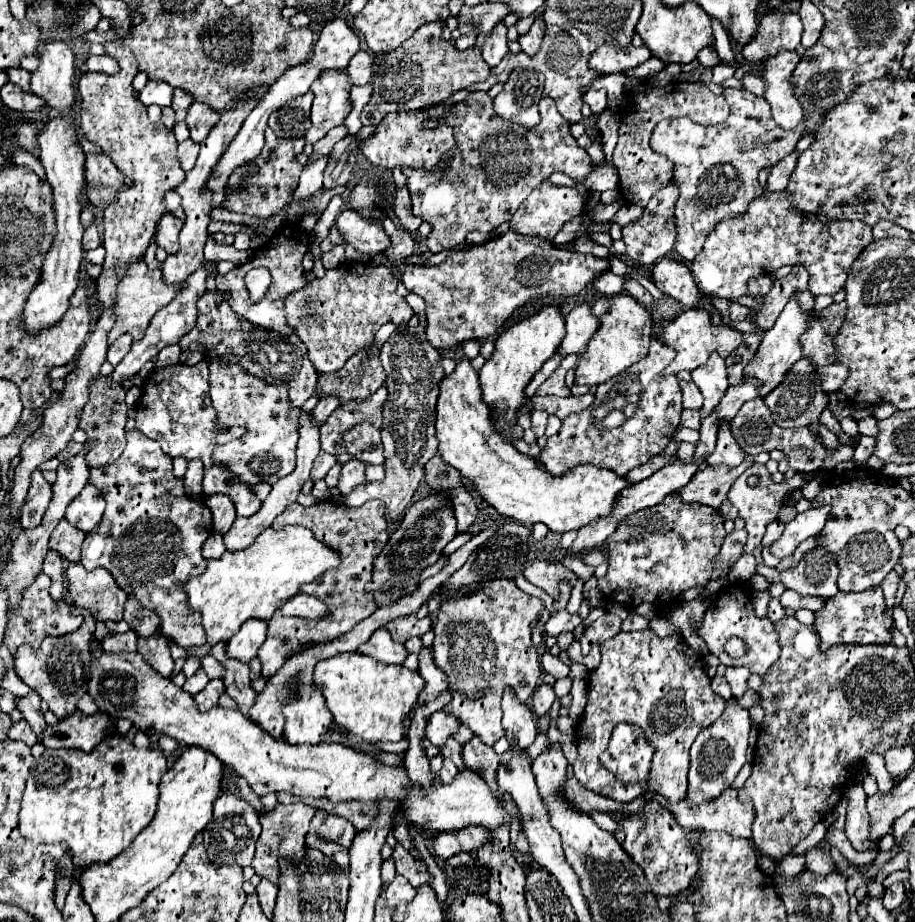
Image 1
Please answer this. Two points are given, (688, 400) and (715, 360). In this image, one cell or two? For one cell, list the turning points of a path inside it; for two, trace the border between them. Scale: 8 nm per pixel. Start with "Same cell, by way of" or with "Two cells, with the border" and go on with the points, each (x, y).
Two cells, with the border (691, 381), (694, 381), (694, 384), (698, 386), (703, 396), (703, 406), (700, 411)

